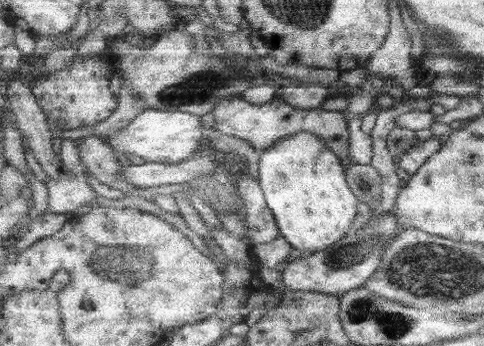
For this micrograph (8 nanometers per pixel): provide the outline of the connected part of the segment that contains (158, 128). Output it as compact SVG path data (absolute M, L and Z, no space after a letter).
M149 108L140 114L128 128L117 132L108 141L119 155L127 156L128 153L132 153L150 162L178 164L204 153L201 149L204 138L207 138L207 134L200 115L182 111L164 112L160 109Z

